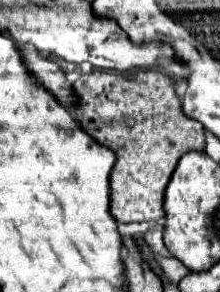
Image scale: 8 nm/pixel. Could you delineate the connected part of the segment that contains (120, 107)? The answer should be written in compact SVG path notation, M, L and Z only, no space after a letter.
M94 70L82 74L74 82L74 92L80 98L76 106L76 118L86 134L90 134L98 144L114 150L116 164L110 174L110 212L118 222L158 222L164 218L164 192L176 170L178 160L190 152L204 152L204 128L200 122L184 116L180 98L176 96L174 78L160 70L138 70L130 76L114 74L112 70Z

